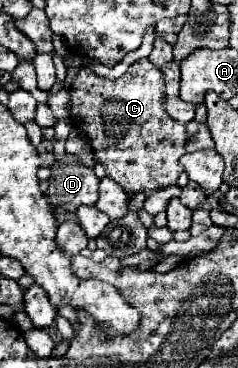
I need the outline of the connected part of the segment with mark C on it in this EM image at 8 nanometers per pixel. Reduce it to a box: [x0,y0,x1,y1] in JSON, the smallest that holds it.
[70,60,186,194]

